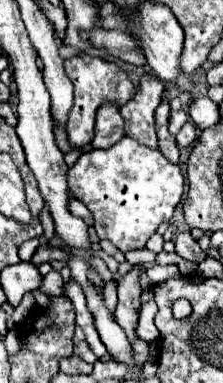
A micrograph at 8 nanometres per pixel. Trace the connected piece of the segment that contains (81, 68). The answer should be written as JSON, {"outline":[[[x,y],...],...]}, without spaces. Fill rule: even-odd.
{"outline":[[[73,56],[73,58],[65,60],[65,72],[75,86],[75,106],[69,112],[69,124],[67,124],[69,142],[73,146],[85,146],[93,140],[97,108],[109,100],[123,106],[125,102],[129,102],[135,96],[135,86],[129,80],[127,72],[121,70],[115,62],[107,62],[107,60],[95,58],[95,56],[83,56],[83,58]]]}

